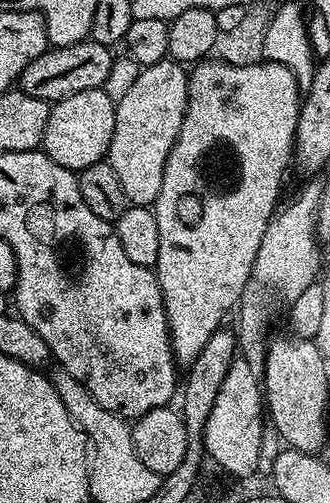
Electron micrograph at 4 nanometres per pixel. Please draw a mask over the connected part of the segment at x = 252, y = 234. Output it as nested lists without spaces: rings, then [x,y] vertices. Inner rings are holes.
[[[201,61],[191,68],[188,76],[188,104],[186,117],[182,121],[182,129],[178,129],[178,137],[174,141],[174,149],[170,149],[170,157],[166,157],[166,169],[162,173],[162,189],[158,189],[158,197],[152,207],[154,217],[158,221],[158,261],[154,268],[156,280],[162,289],[164,308],[168,318],[168,335],[172,339],[172,358],[177,364],[190,365],[206,349],[206,341],[218,330],[221,330],[224,318],[233,314],[239,304],[247,279],[251,275],[251,267],[258,257],[259,246],[262,245],[268,222],[278,210],[280,186],[284,183],[284,174],[288,171],[288,163],[294,159],[296,126],[300,116],[302,87],[296,75],[286,65],[279,62],[259,61],[252,64],[234,65],[221,61]]]

